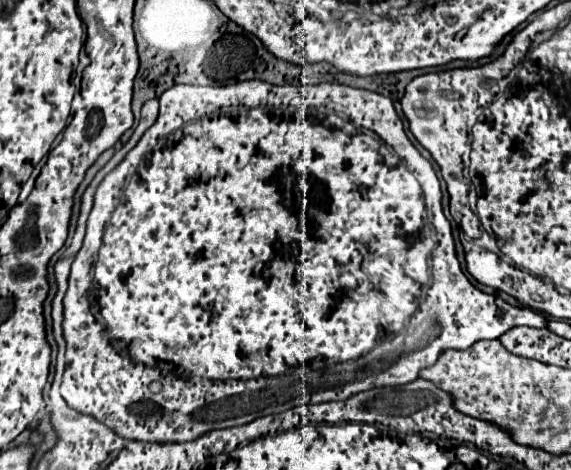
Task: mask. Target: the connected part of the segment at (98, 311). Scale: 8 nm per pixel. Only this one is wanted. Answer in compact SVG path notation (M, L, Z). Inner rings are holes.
M254 79L226 87L174 85L172 89L164 91L160 97L160 115L156 123L142 135L138 145L98 187L94 195L94 209L86 223L83 243L84 247L80 249L72 265L70 287L64 297L64 337L68 343L68 363L60 393L72 409L92 415L126 439L144 443L192 441L206 431L246 425L258 417L282 413L296 405L340 401L372 387L406 385L418 379L420 369L434 365L440 353L446 349L468 349L480 339L498 339L512 327L526 325L542 329L544 323L548 323L542 313L536 313L528 307L514 307L494 295L486 295L466 279L456 259L450 223L444 217L440 205L440 183L430 161L426 161L406 137L402 121L388 97L346 85L320 83L305 87L276 87ZM408 319L414 319L414 325L420 323L420 327L424 327L424 337L428 337L430 341L426 347L412 349L408 355L390 361L390 355L400 353L400 349L404 347L404 331L408 327ZM152 381L158 381L162 385L158 393L152 393L148 389Z

